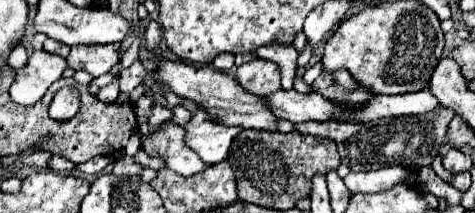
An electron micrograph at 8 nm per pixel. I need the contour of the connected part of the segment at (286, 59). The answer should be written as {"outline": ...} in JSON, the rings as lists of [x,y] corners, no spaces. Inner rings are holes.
{"outline":[[[271,42],[267,46],[261,46],[255,50],[259,58],[273,60],[281,68],[281,88],[291,90],[293,88],[293,78],[297,72],[297,50],[293,44],[279,44]]]}

